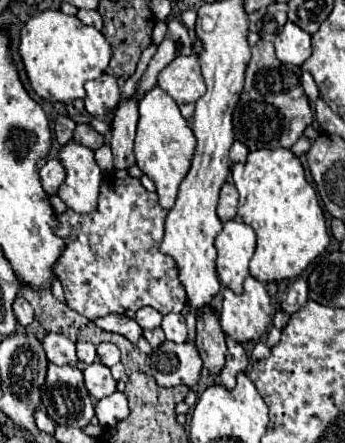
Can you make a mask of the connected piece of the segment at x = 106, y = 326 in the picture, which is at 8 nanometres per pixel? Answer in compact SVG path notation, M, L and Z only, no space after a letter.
M109 314L101 320L95 320L95 324L101 328L101 330L107 330L107 332L117 332L121 336L125 336L129 342L137 344L137 340L141 338L143 330L141 326L133 320L133 318L127 318L125 314Z

